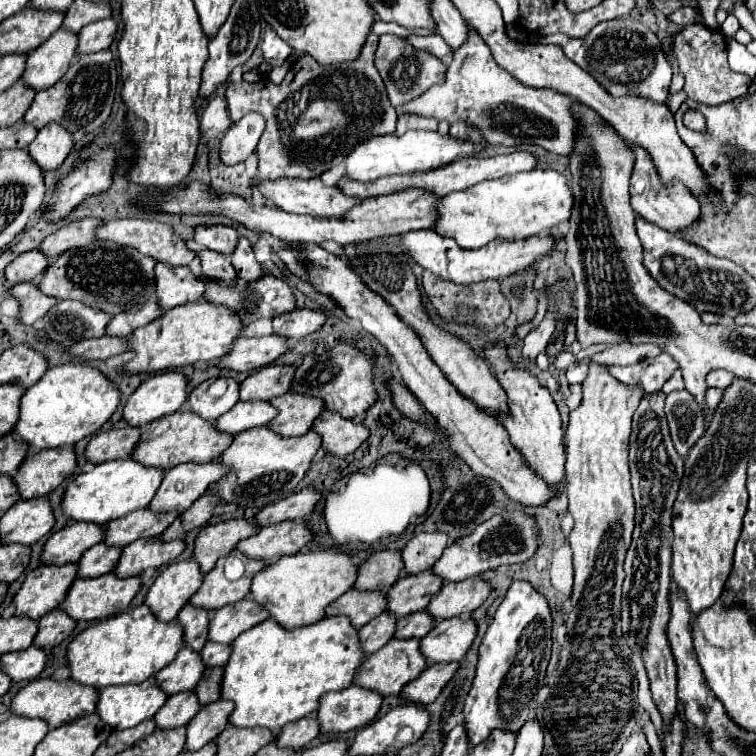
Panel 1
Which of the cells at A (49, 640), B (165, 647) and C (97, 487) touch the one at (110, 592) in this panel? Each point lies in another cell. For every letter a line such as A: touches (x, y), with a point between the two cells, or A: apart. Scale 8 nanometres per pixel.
A: touches (68, 614)
B: touches (114, 615)
C: apart

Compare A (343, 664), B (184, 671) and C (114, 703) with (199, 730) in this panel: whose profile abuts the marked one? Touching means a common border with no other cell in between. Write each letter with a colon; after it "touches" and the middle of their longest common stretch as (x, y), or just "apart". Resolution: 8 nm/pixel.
A: touches (232, 707)
B: apart
C: apart

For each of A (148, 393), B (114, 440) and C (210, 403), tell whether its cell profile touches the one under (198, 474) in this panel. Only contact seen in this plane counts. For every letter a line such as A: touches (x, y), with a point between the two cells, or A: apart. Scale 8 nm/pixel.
A: apart
B: apart
C: apart

